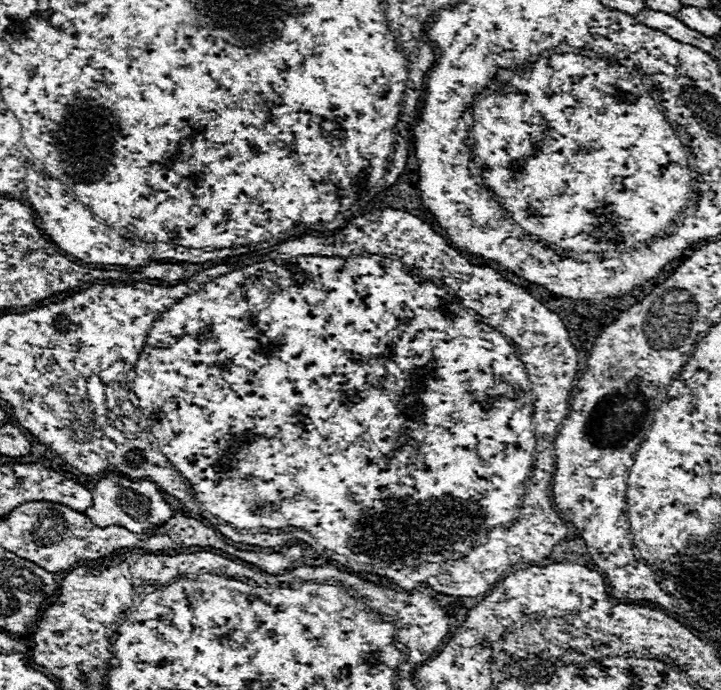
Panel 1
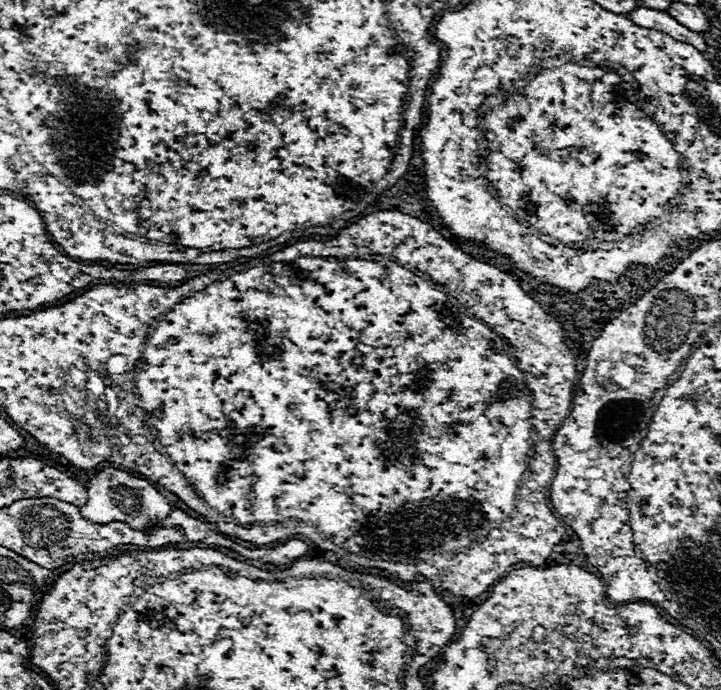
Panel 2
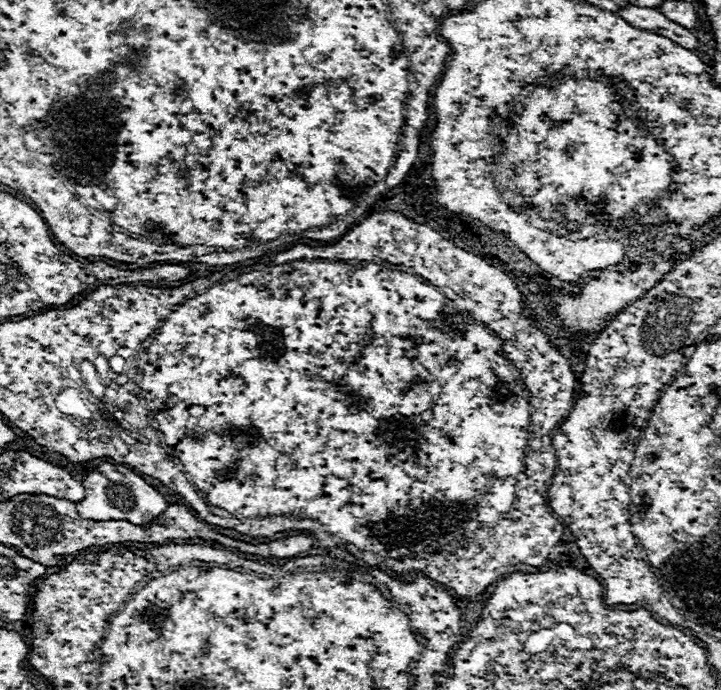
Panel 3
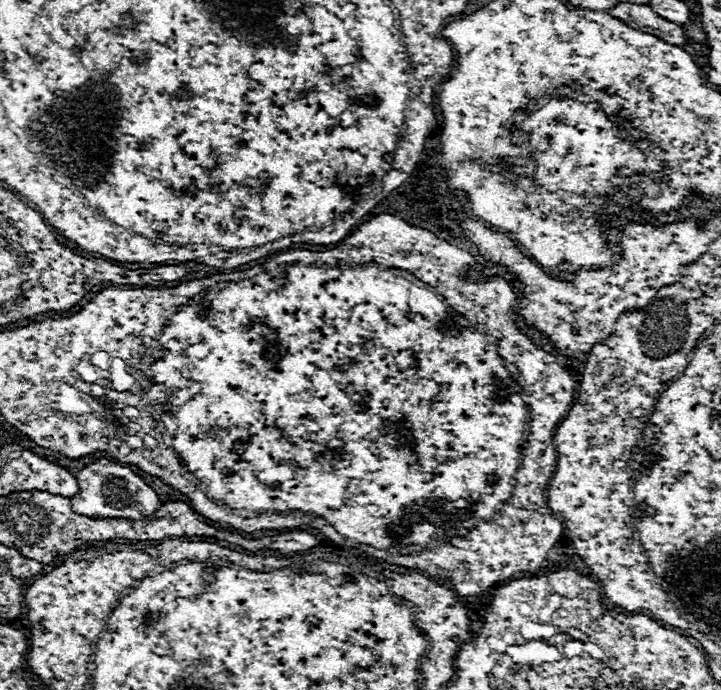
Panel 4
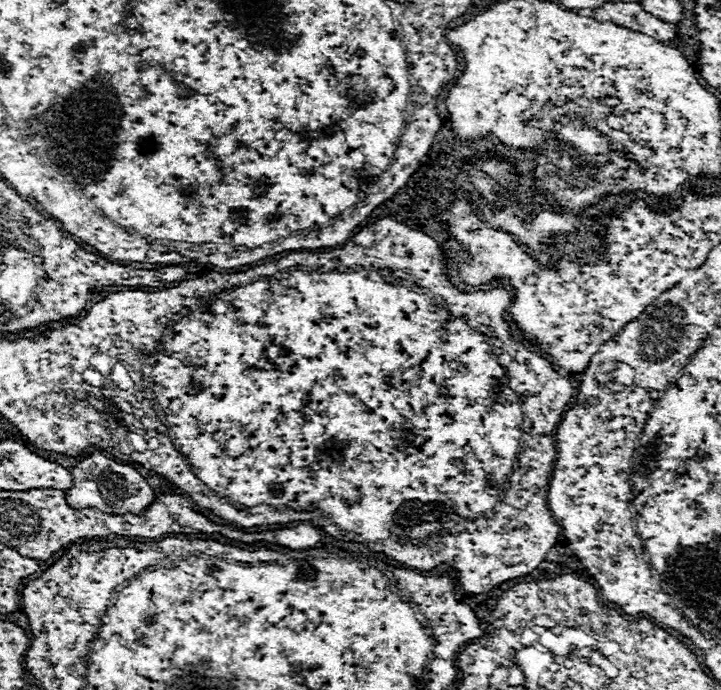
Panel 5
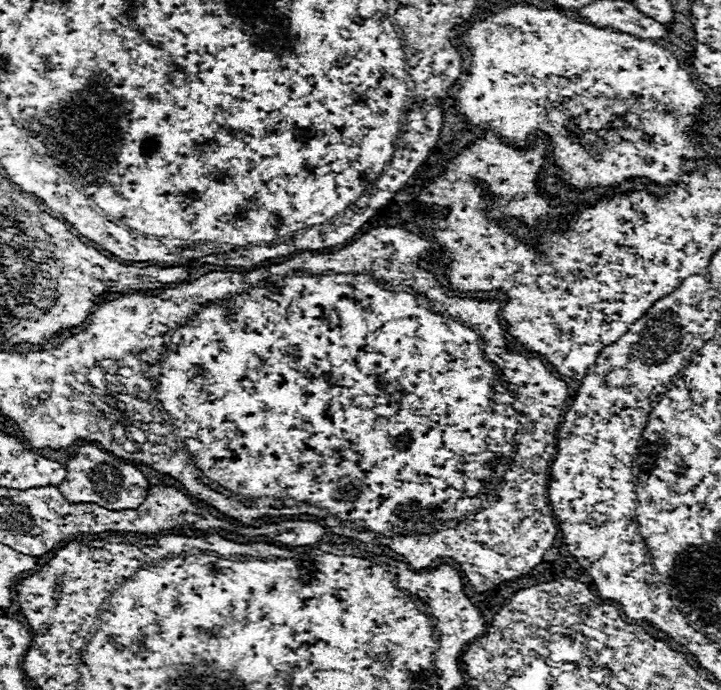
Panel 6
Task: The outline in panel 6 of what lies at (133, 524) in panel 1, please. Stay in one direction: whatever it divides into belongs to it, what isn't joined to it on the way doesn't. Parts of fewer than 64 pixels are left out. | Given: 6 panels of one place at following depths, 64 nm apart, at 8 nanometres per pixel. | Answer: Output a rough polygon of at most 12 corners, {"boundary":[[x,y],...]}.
{"boundary":[[84,444],[58,486],[72,504],[134,510],[144,474]]}

